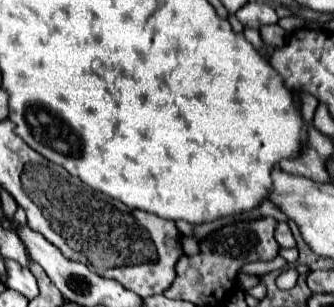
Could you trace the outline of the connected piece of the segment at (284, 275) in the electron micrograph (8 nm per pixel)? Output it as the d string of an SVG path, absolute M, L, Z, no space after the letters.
M289 269L282 272L277 278L277 286L282 290L289 290L296 285L299 273L296 269Z

